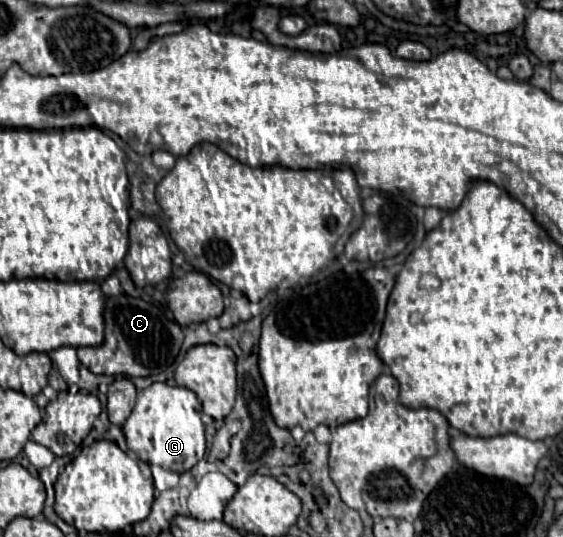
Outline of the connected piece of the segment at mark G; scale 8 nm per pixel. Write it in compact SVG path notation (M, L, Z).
M154 382L138 394L136 406L122 426L128 450L150 466L162 466L180 474L188 472L206 452L204 424L200 416L202 404L192 390L167 382Z

